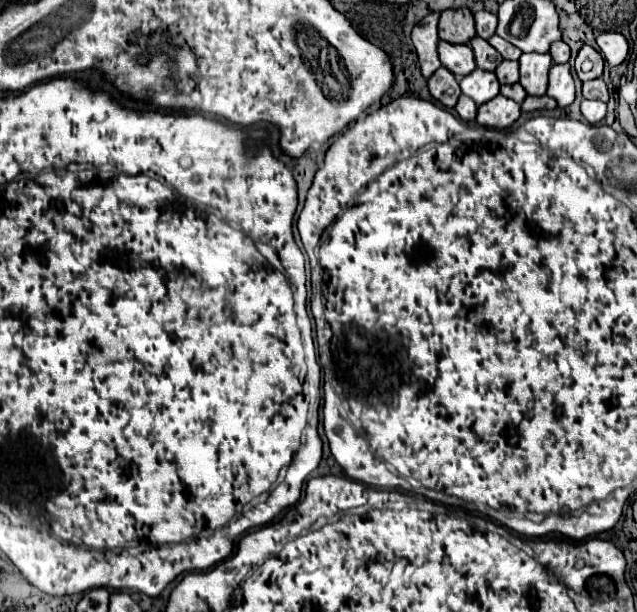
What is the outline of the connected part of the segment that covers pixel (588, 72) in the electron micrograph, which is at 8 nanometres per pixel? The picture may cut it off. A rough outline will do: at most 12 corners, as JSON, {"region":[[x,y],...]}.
{"region":[[583,45],[575,71],[581,81],[601,77],[603,57]]}

